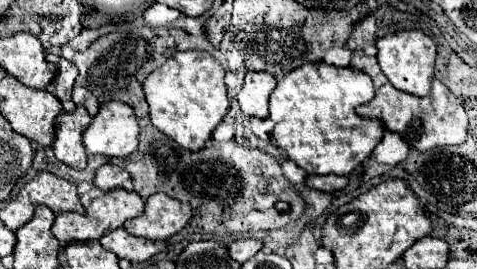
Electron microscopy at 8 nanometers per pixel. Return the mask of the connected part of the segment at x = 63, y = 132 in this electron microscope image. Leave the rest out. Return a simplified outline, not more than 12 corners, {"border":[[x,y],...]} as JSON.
{"border":[[77,105],[55,119],[53,153],[69,167],[87,165],[81,131],[91,123]]}

